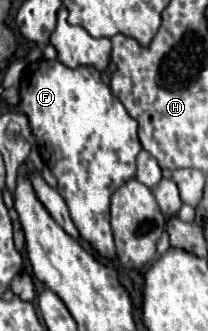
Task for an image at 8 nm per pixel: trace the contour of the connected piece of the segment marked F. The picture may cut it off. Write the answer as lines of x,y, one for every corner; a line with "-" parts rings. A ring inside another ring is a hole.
46,58
36,60
22,72
20,108
28,116
44,164
58,178
58,192
64,198
81,238
96,248
99,257
109,261
115,259
115,244
110,230
110,196
136,174
136,156
142,150
138,142
138,122
130,118
122,102
112,94
110,86
102,82
96,68
80,66
72,70
58,60

